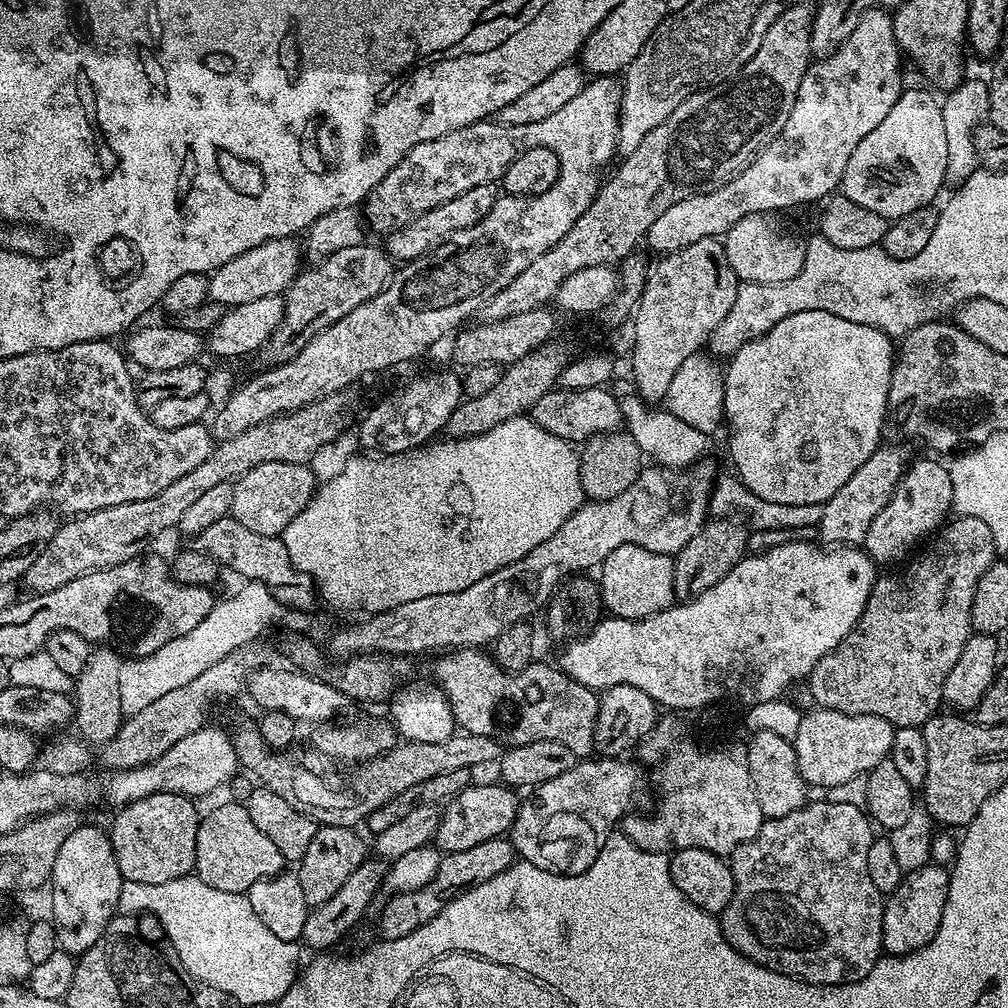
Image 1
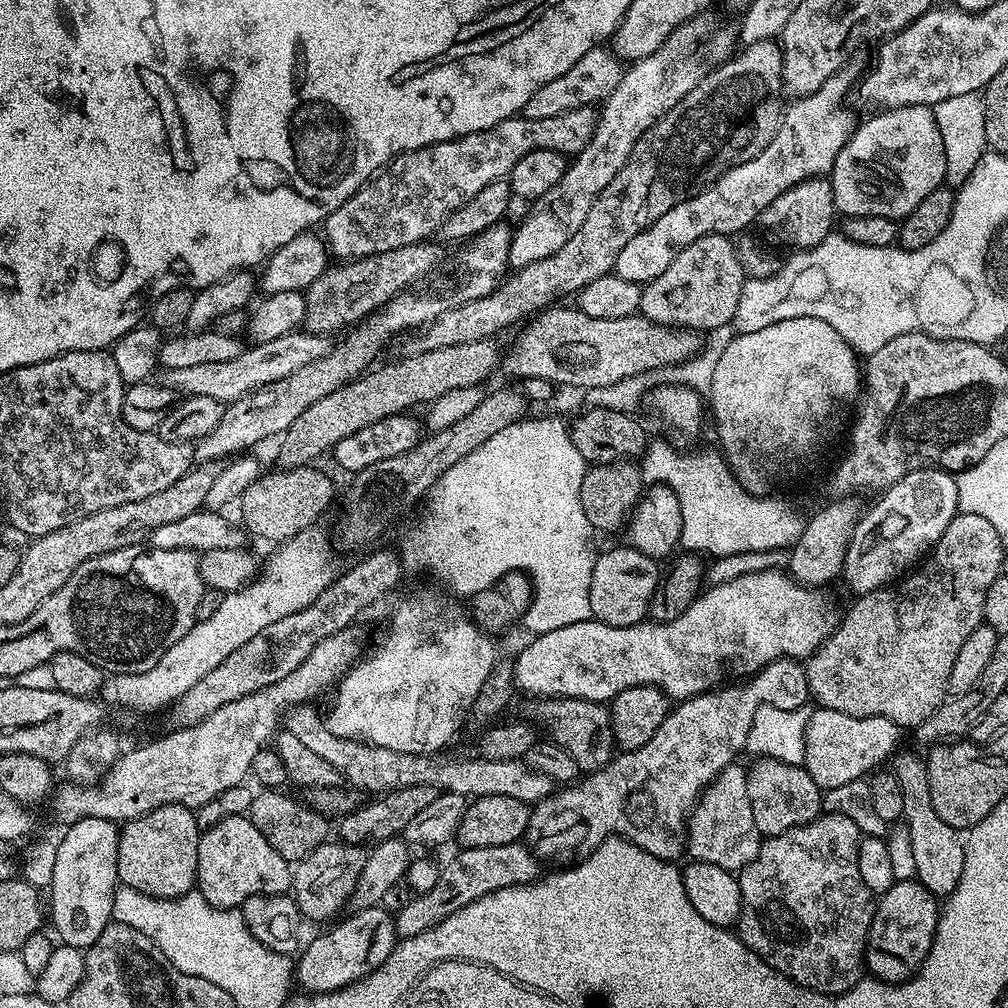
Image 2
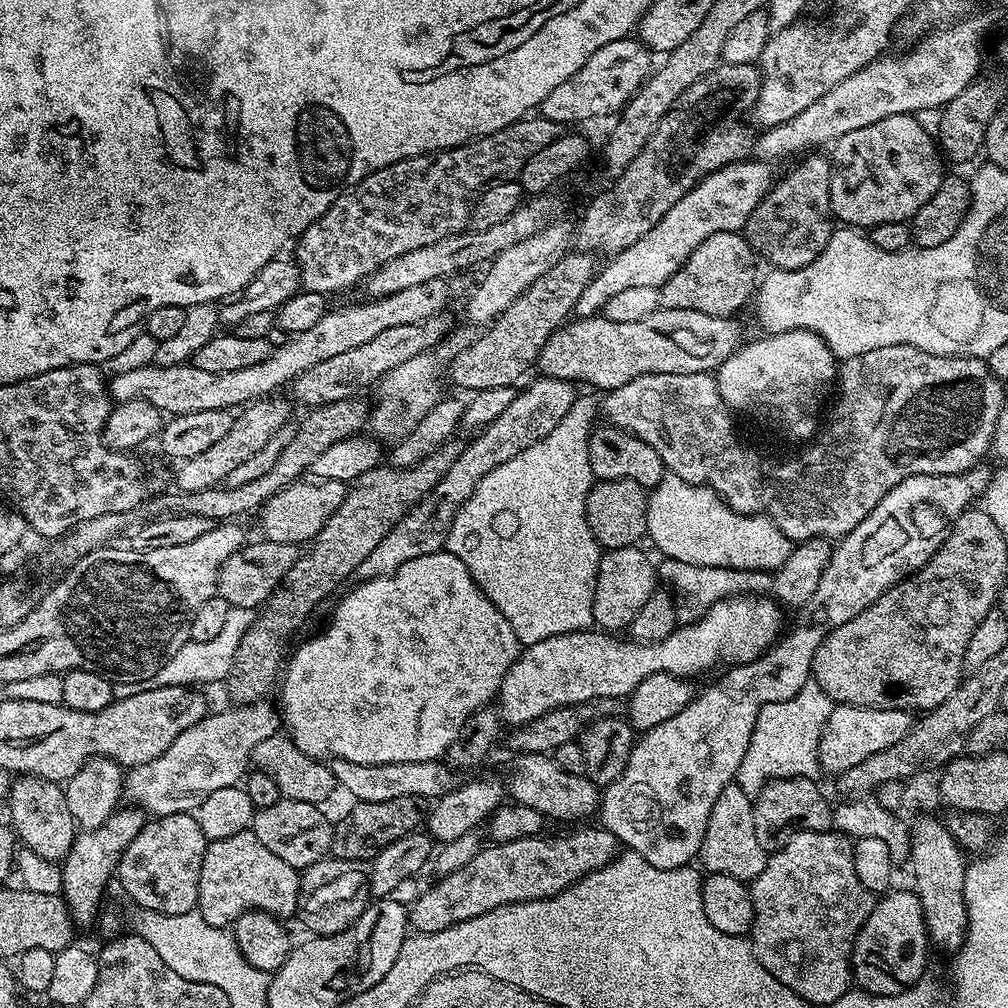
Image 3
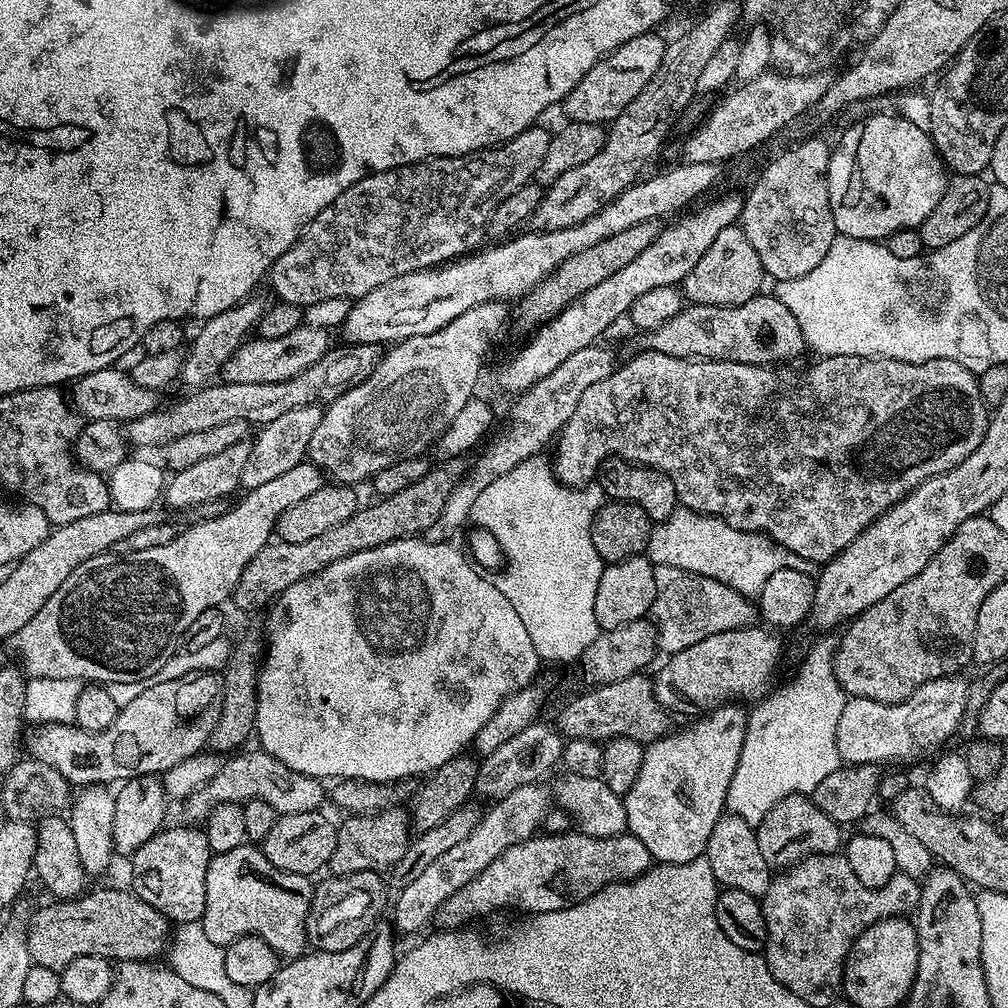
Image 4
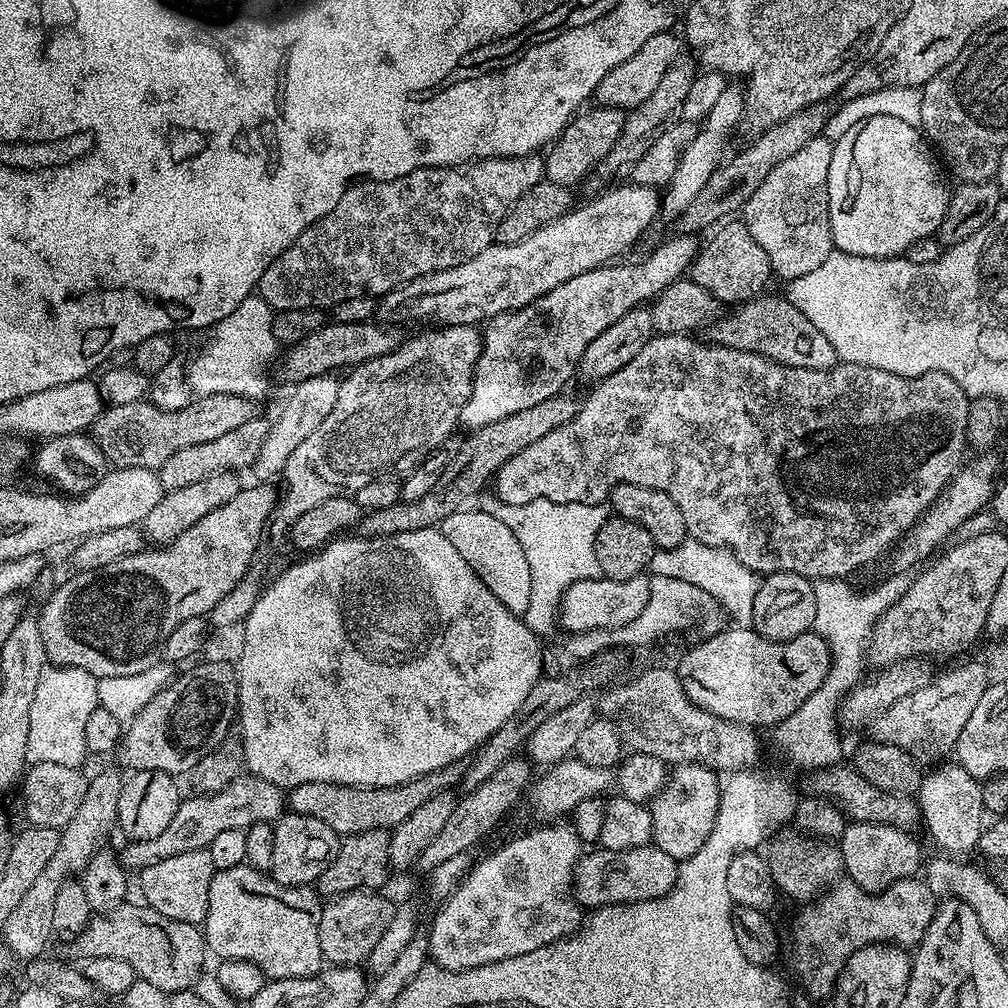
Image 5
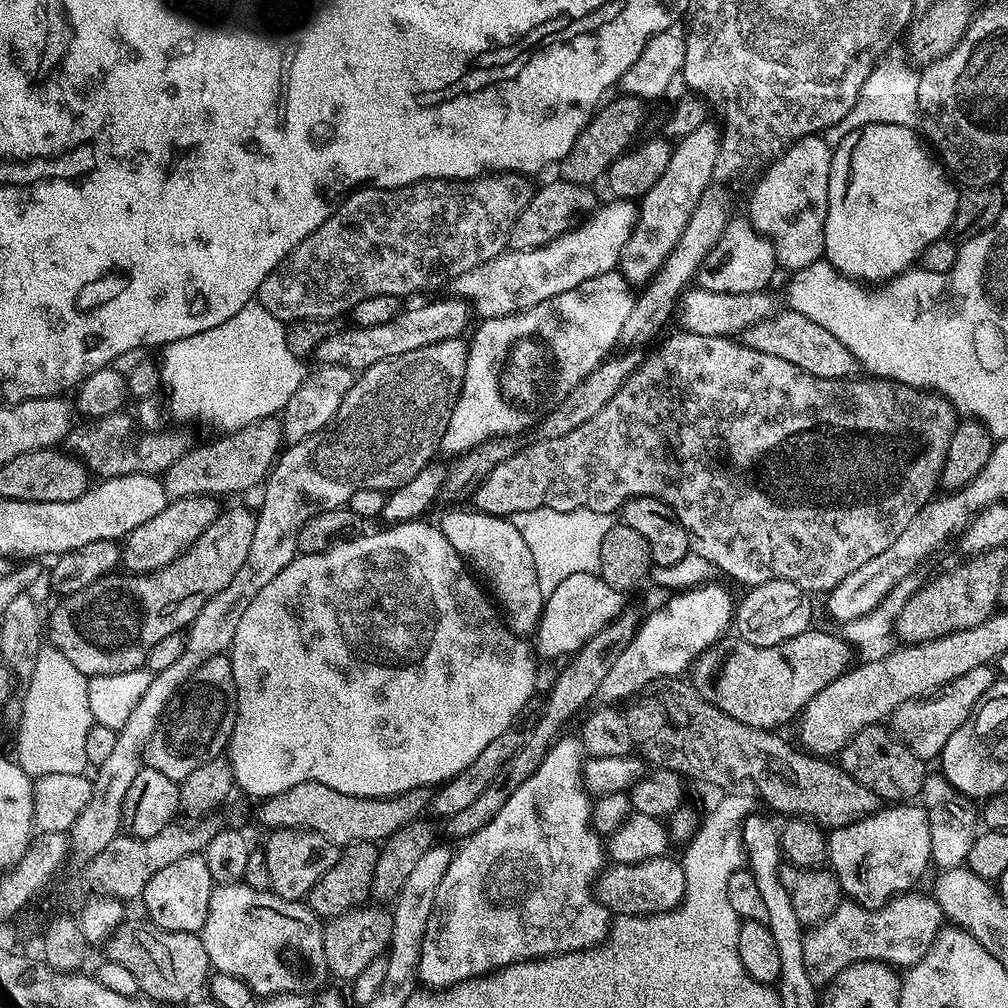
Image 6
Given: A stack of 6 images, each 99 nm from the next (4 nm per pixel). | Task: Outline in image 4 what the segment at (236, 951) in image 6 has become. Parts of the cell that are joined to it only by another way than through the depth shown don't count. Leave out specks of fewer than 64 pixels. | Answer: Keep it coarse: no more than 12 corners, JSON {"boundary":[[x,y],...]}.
{"boundary":[[255,843],[215,853],[210,942],[262,938],[285,961],[309,947],[314,884]]}

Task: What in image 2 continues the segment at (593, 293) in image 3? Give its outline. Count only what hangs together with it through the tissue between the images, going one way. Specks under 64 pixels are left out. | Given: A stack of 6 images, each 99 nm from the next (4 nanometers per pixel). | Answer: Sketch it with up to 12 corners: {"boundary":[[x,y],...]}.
{"boundary":[[839,75],[783,109],[776,137],[666,210],[618,254],[641,286],[690,242],[743,233],[827,177],[858,127]]}

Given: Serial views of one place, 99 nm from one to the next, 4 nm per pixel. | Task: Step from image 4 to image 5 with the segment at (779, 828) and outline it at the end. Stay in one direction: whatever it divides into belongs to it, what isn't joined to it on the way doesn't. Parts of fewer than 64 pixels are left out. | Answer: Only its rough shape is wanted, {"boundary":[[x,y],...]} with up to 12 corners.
{"boundary":[[799,831],[771,837],[772,881],[811,902],[841,879],[835,843]]}

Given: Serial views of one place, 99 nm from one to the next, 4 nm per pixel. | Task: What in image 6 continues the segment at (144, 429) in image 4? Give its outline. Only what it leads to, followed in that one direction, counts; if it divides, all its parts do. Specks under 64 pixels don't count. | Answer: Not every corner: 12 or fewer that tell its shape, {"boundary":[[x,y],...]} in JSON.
{"boundary":[[127,411],[85,419],[62,444],[93,477],[167,472],[176,432],[139,432]]}

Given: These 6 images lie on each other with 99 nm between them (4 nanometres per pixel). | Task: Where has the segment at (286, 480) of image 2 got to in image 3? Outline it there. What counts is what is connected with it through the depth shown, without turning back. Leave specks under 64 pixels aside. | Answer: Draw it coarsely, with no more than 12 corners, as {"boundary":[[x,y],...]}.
{"boundary":[[299,478],[258,509],[263,539],[307,545],[346,485]]}

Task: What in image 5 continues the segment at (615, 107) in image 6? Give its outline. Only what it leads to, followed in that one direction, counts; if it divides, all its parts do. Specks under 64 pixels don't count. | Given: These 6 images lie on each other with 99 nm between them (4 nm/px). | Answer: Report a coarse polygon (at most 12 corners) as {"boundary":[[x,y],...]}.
{"boundary":[[623,108],[573,116],[544,156],[546,179],[572,188],[614,150]]}

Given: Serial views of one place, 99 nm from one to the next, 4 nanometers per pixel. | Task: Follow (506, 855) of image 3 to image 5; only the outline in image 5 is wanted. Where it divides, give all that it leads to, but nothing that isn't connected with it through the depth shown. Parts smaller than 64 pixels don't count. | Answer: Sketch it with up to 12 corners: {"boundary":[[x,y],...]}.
{"boundary":[[655,843],[581,855],[584,910],[637,904],[672,890],[678,861]]}

